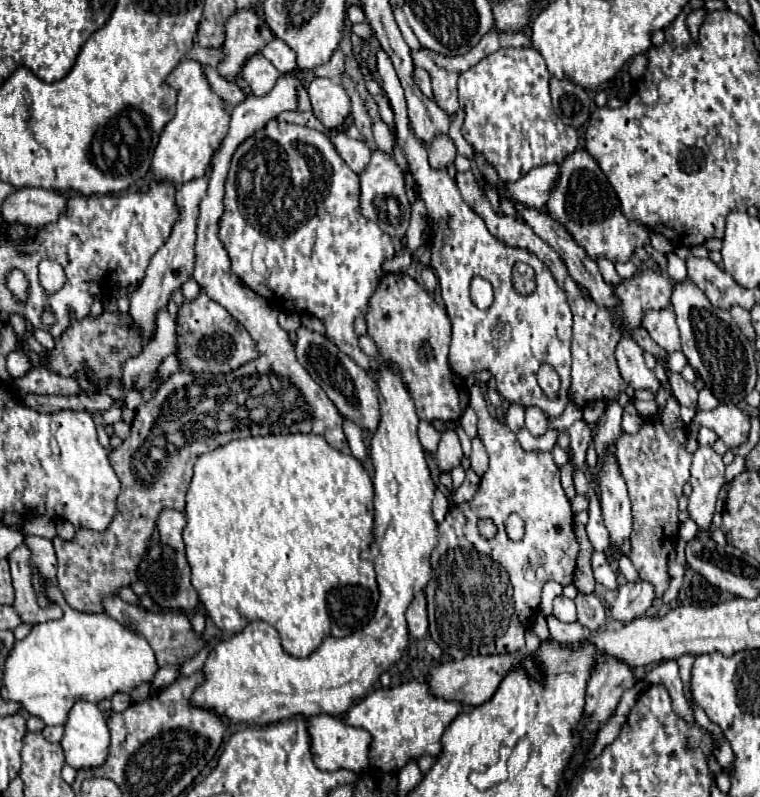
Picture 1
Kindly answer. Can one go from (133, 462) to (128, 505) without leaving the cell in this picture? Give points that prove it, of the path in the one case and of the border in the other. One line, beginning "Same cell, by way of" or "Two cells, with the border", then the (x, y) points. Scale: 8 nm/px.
Same cell, by way of (138, 483)

